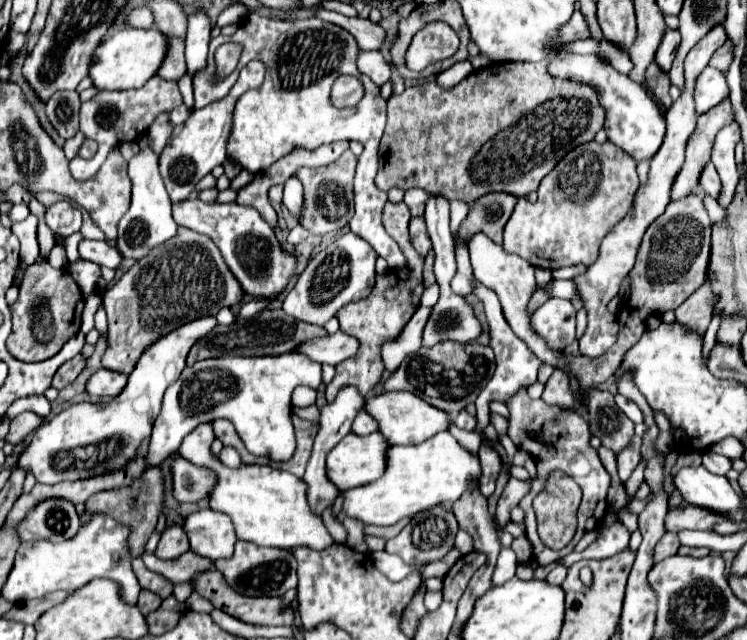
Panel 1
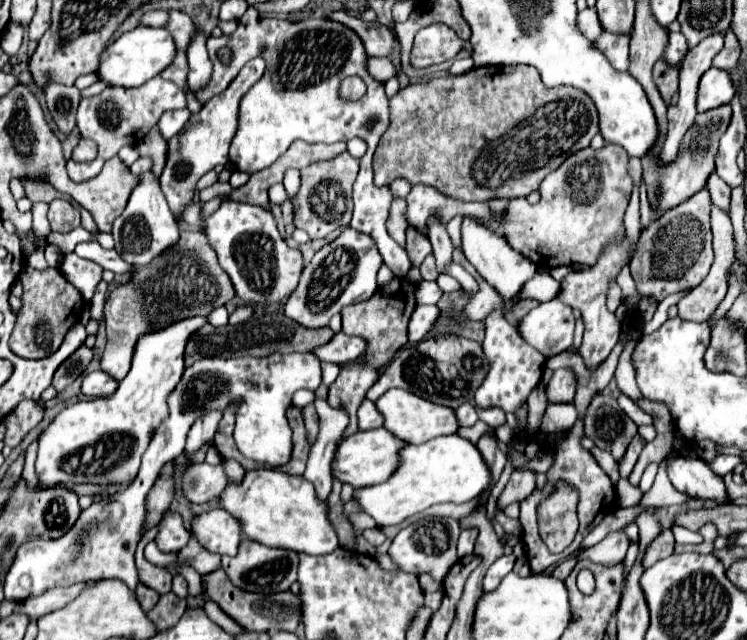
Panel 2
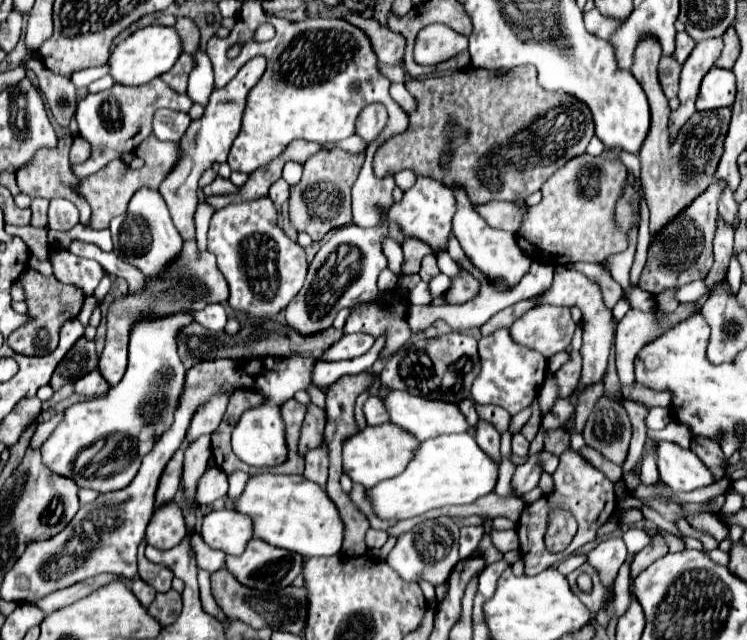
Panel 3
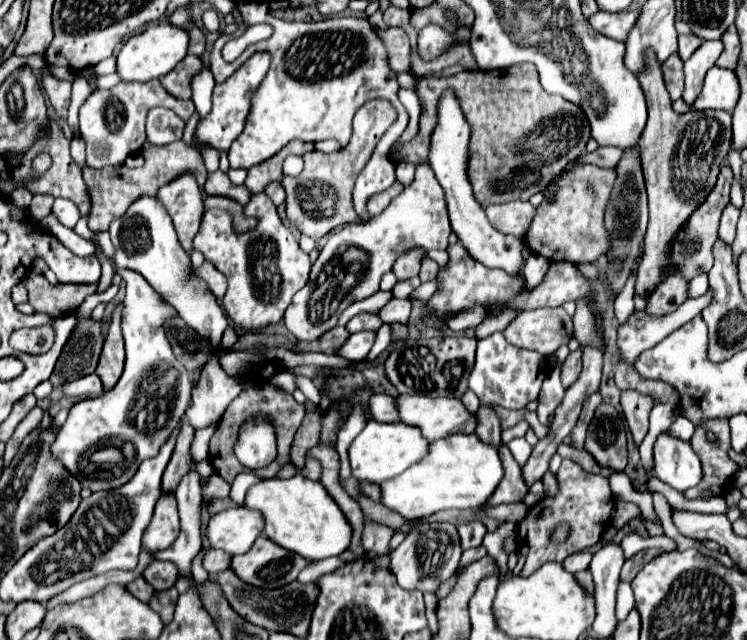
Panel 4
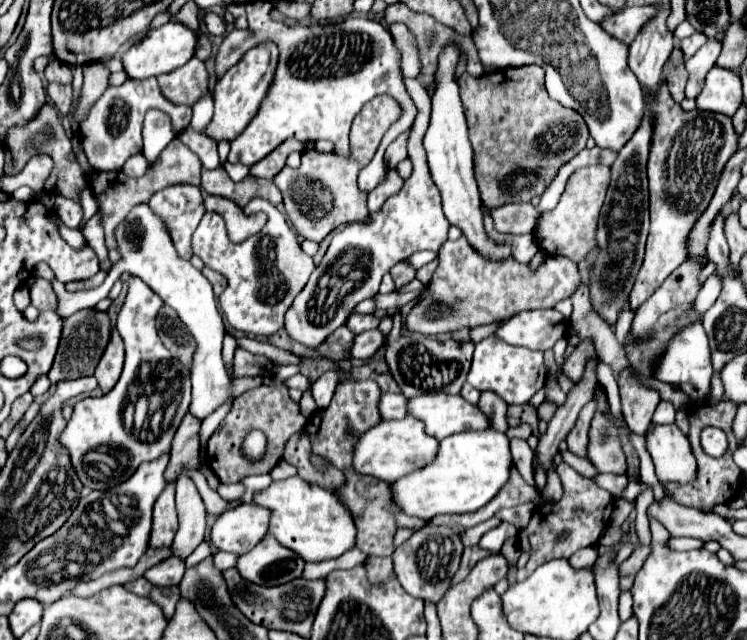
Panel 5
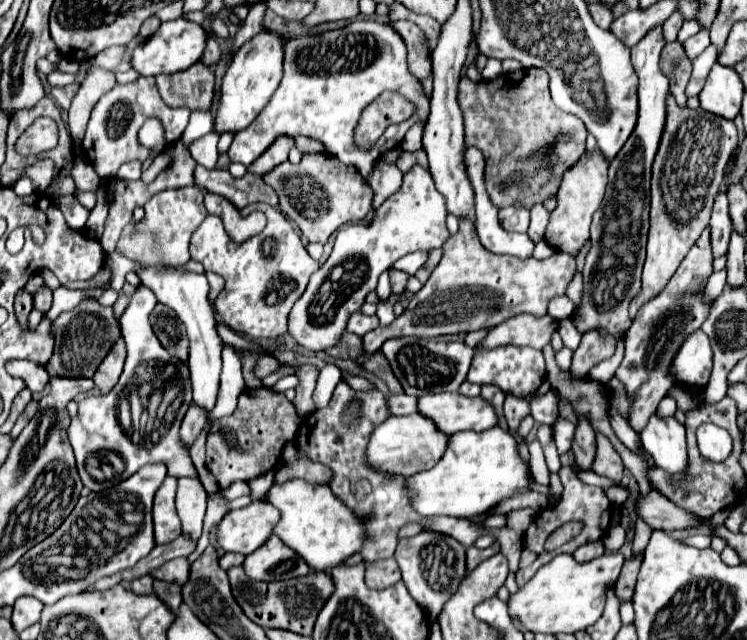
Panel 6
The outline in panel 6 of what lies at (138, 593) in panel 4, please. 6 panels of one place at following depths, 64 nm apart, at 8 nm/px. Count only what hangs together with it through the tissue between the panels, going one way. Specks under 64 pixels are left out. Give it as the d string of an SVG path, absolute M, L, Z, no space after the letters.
M142 576L138 580L132 580L132 582L124 582L122 586L126 586L128 590L132 590L134 594L152 594L152 578L150 576Z

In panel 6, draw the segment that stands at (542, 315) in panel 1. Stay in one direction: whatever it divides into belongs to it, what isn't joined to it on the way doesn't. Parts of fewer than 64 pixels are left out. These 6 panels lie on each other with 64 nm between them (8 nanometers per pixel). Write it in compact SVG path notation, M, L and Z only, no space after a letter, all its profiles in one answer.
M518 314L492 328L490 334L480 344L484 348L512 344L512 346L530 346L542 350L546 344L550 344L552 334L556 330L558 330L558 320L554 320L548 314L546 316Z

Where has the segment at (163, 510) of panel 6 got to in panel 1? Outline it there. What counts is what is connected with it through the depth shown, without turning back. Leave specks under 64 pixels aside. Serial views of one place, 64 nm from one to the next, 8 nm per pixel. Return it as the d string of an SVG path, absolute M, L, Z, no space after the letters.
M170 526L162 532L162 538L156 546L156 558L160 560L176 560L184 552L188 552L188 540L184 540L182 526Z

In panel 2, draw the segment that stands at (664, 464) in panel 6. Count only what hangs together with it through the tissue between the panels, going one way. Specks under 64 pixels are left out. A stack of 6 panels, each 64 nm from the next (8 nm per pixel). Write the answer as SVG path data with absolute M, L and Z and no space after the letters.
M678 456L668 464L668 476L674 488L688 498L712 500L716 504L730 504L722 476L714 474L704 460L686 460Z

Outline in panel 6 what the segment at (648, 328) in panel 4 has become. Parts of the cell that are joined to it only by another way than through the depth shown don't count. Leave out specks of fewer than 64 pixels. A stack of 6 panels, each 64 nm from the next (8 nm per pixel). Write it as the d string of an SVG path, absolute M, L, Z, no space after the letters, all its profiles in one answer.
M720 270L720 272L712 272L710 274L710 278L706 280L706 286L704 286L704 296L702 296L702 300L708 304L708 300L710 302L714 302L716 300L716 296L720 296L720 292L724 290L724 286L726 286L726 270Z

